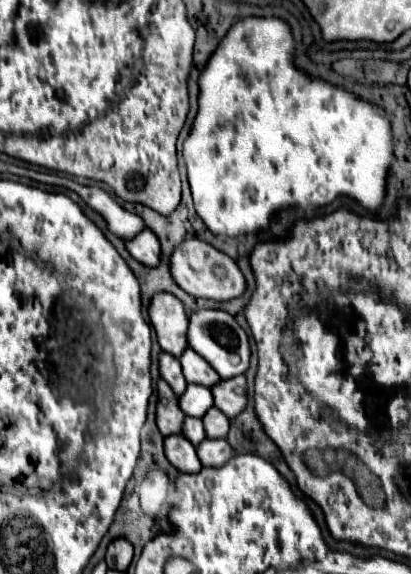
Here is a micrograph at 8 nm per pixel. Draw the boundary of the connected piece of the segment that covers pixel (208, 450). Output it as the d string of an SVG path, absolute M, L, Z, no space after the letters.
M205 439L195 447L195 451L203 467L221 467L229 457L233 457L233 449L229 449L225 439Z

